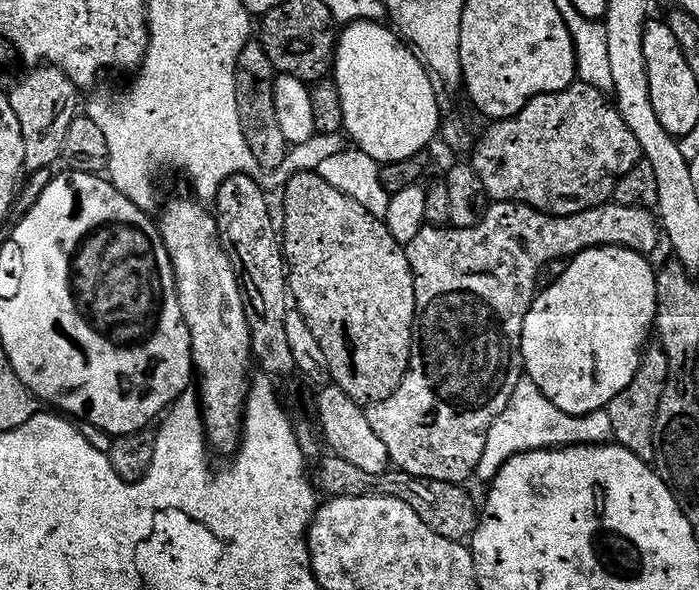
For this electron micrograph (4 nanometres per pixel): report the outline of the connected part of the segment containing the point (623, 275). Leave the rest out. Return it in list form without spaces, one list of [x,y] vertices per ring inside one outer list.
[[[585,248],[584,251],[576,253],[568,260],[566,274],[562,274],[562,278],[558,278],[558,282],[554,282],[554,286],[543,289],[532,301],[532,308],[526,314],[526,322],[522,326],[524,370],[527,379],[532,380],[534,386],[538,386],[538,390],[542,390],[542,394],[546,394],[546,398],[550,398],[550,402],[554,402],[554,406],[558,406],[558,410],[575,416],[590,414],[591,412],[603,412],[615,396],[622,394],[622,390],[626,390],[626,386],[630,386],[630,382],[634,382],[634,374],[638,374],[640,357],[644,355],[646,345],[649,343],[649,341],[647,342],[648,335],[650,337],[653,335],[656,322],[657,269],[652,268],[652,264],[648,260],[651,259],[645,253],[626,250],[625,248]]]

